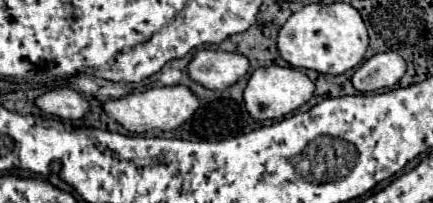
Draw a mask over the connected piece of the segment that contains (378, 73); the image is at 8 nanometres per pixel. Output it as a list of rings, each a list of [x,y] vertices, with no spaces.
[[[395,52],[375,54],[353,74],[353,86],[359,92],[373,92],[395,86],[405,74],[405,60]]]

